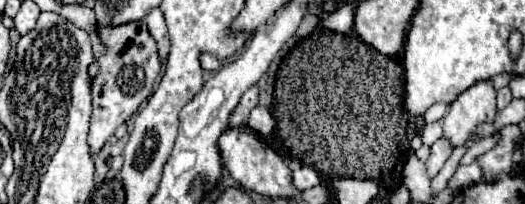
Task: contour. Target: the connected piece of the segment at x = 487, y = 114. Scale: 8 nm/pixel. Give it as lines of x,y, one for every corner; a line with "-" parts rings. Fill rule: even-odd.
479,82
451,102
443,118
443,138
449,140
451,148
465,146
481,124
495,120
495,114
495,90
491,82

